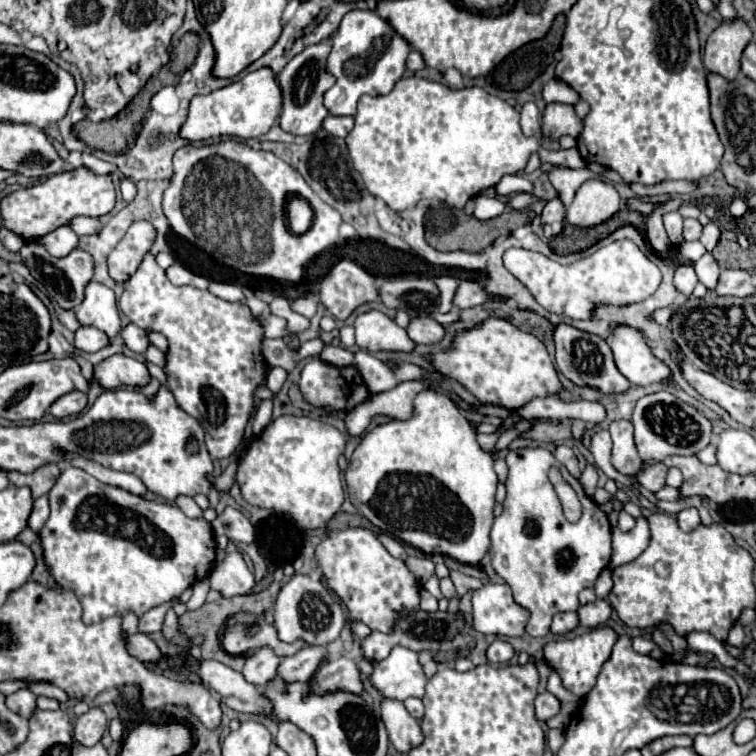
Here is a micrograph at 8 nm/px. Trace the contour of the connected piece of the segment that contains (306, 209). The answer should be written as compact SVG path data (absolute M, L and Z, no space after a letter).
M297 195L287 199L285 213L287 213L289 231L295 233L295 235L305 233L311 227L311 223L313 223L313 209L309 207L309 203L305 199L301 199Z

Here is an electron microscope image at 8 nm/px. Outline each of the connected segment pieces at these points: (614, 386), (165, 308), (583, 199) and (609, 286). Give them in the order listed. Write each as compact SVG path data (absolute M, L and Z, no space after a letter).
M559 323L559 325L553 325L553 341L555 341L557 367L573 383L577 383L581 387L585 387L585 385L595 387L603 393L621 393L621 391L631 387L631 383L615 367L613 353L611 353L605 339L601 339L597 335L591 335L591 333L585 333L581 329L575 329L571 325Z
M151 253L145 255L135 275L125 281L119 307L131 323L167 337L169 351L163 369L175 401L185 413L201 421L209 455L213 459L231 457L255 409L255 389L267 373L261 351L265 337L261 321L253 317L245 303L223 301L205 289L171 285L165 269L155 263Z
M601 179L585 181L567 209L569 223L575 227L595 227L611 219L619 211L619 193L613 185L603 183Z
M619 239L607 247L601 247L587 259L581 259L573 265L559 265L557 261L525 251L525 249L509 249L503 255L505 267L531 291L541 307L551 313L567 315L573 319L587 319L589 311L597 303L613 303L625 305L647 299L661 283L659 267L631 241Z

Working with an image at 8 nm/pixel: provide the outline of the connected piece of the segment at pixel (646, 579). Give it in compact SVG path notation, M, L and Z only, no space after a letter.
M653 513L647 521L651 529L649 547L631 563L611 569L613 589L607 595L607 601L617 611L619 619L629 627L655 629L661 623L669 623L681 637L687 637L693 631L707 631L715 639L727 641L727 633L735 623L735 611L743 611L751 603L753 557L739 547L721 525L699 525L695 531L683 533L677 527L675 517L669 513Z

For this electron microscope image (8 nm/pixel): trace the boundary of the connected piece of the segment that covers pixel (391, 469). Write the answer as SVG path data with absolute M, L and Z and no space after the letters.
M421 391L415 397L415 413L413 413L411 419L407 419L407 421L391 421L391 423L379 425L373 431L369 431L361 439L361 443L357 445L357 449L353 451L353 455L349 459L349 465L347 465L347 471L345 471L345 483L347 483L347 493L349 493L351 503L375 527L379 527L383 533L395 535L395 539L399 539L403 543L411 543L413 547L421 549L427 555L441 553L441 555L449 555L449 557L457 559L459 563L477 565L483 559L483 555L489 551L489 531L491 531L491 525L493 525L493 505L495 505L495 489L497 489L497 475L493 471L493 457L479 447L473 427L469 425L465 415L459 411L459 407L445 395L437 395L433 391Z

